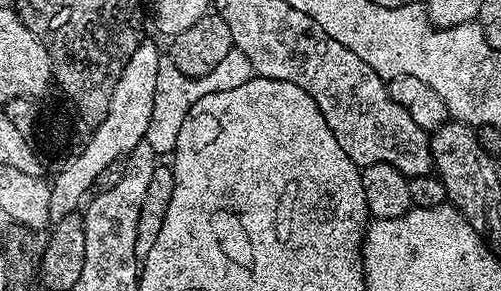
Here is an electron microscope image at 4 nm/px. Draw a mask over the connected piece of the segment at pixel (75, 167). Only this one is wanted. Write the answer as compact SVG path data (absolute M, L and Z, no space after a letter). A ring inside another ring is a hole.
M151 40L145 48L137 50L137 54L132 56L132 64L123 67L123 75L119 78L119 83L115 83L115 95L111 95L111 103L107 107L103 123L96 125L90 132L93 134L90 135L85 149L78 148L78 153L58 171L57 178L52 178L49 186L50 222L55 223L63 219L63 215L78 212L79 206L96 186L100 173L111 163L128 157L135 146L144 142L147 127L151 123L151 107L155 107L155 78L159 75L159 63L163 56L162 50L157 49L158 42Z

